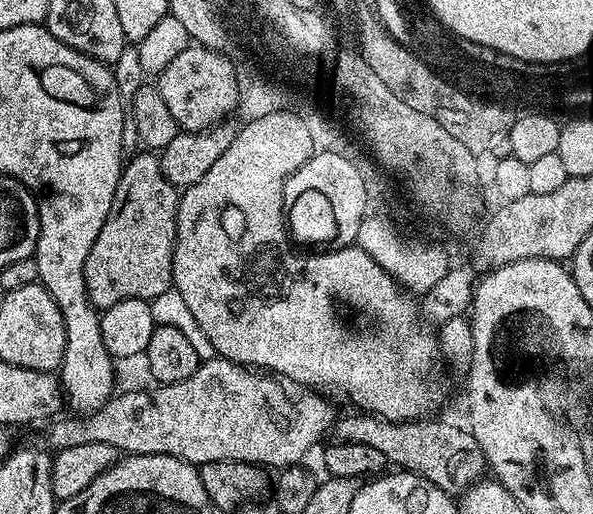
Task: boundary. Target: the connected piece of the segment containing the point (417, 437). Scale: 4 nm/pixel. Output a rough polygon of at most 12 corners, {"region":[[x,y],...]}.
{"region":[[353,411],[334,442],[460,495],[487,473],[483,447],[452,420],[385,421]]}

